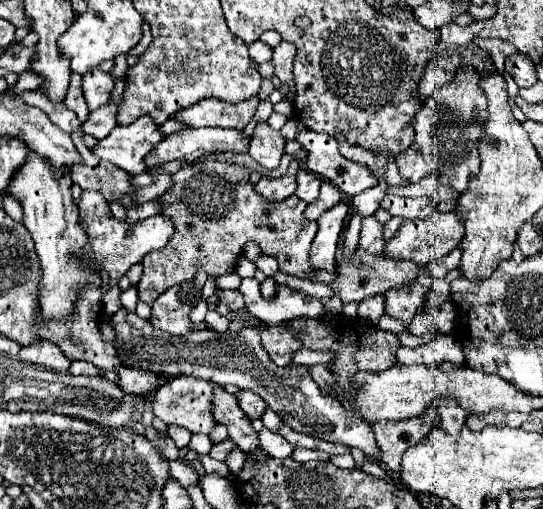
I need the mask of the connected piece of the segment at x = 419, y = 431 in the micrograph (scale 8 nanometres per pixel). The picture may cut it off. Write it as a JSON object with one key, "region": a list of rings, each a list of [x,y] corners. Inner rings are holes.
{"region":[[[427,405],[419,417],[411,417],[405,421],[379,421],[373,423],[375,441],[381,451],[381,463],[391,471],[399,473],[401,457],[411,443],[421,441],[431,427],[439,425],[441,417],[435,405]]]}

